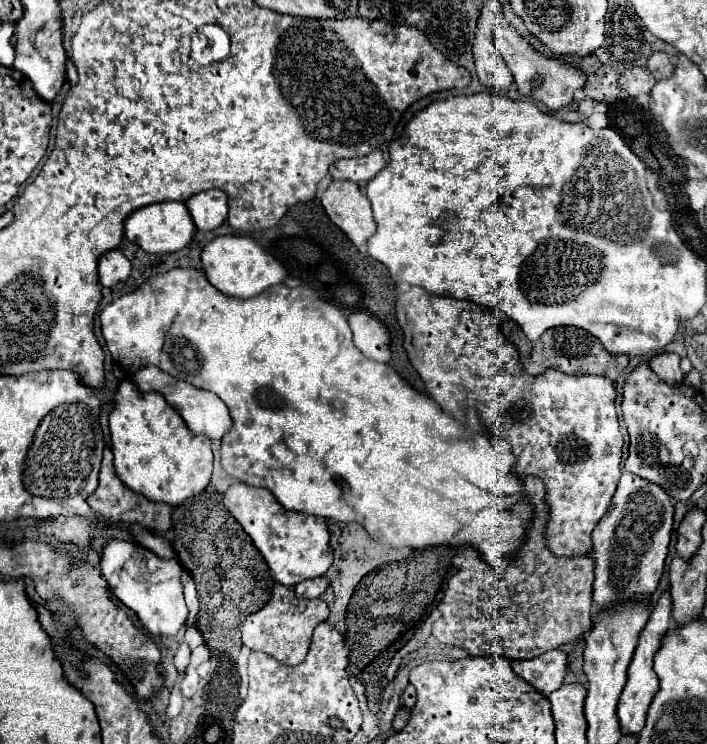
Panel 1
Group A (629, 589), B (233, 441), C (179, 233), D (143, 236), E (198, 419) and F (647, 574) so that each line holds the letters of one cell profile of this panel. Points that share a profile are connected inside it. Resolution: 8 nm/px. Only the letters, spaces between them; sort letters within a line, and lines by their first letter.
A F
B
C D
E

